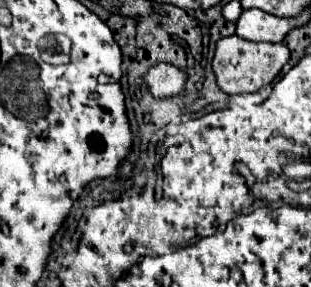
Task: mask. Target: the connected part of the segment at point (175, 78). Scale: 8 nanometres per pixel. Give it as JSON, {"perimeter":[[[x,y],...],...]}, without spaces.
{"perimeter":[[[157,64],[149,68],[149,72],[145,74],[145,84],[151,88],[151,94],[155,98],[169,98],[169,96],[177,96],[177,92],[183,90],[185,76],[175,66]]]}

